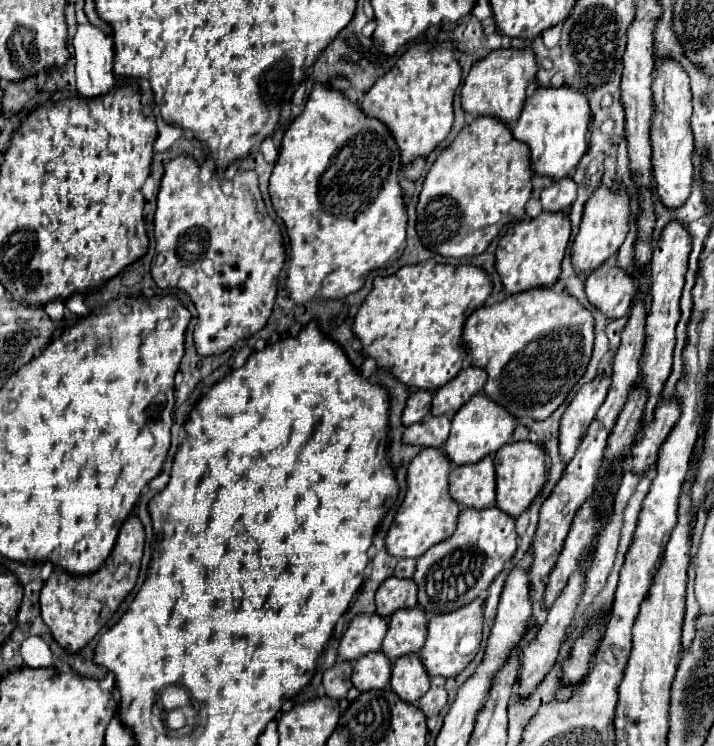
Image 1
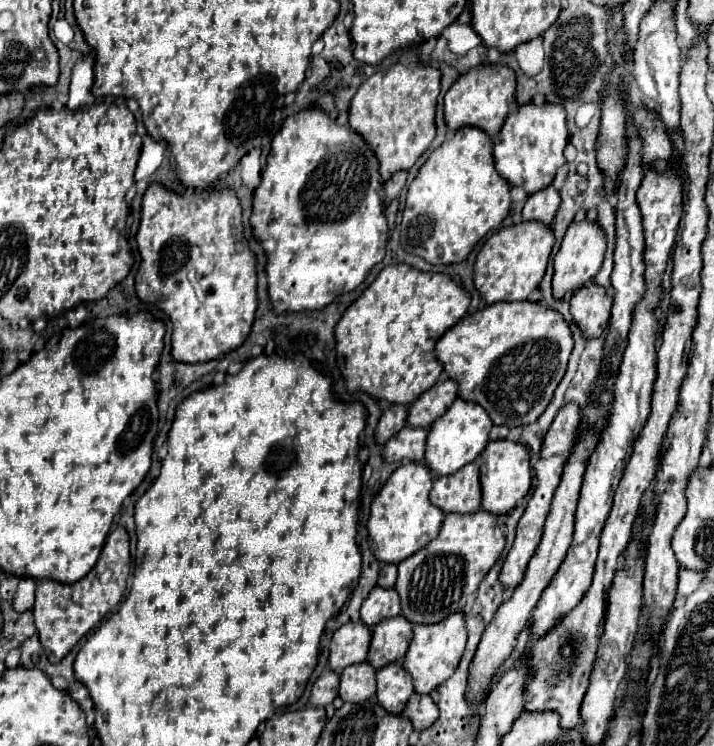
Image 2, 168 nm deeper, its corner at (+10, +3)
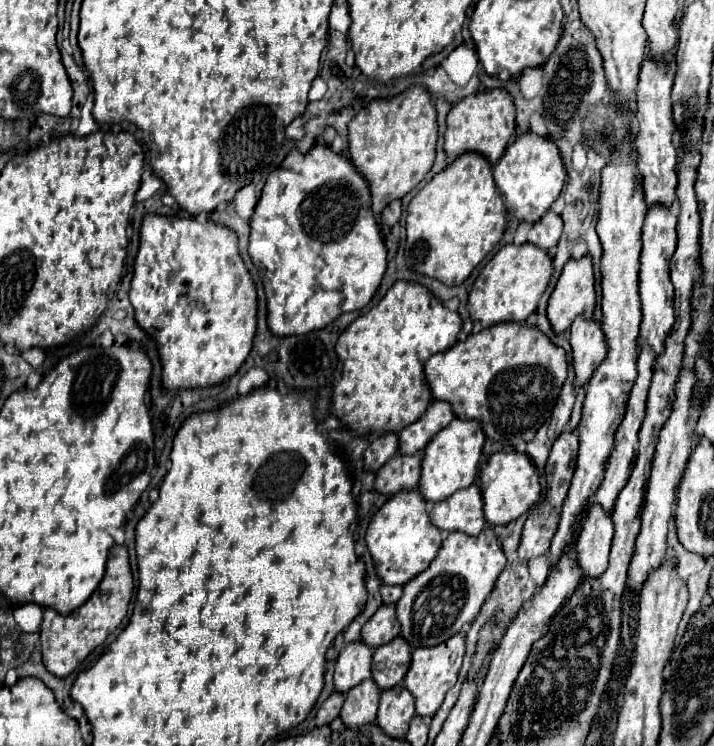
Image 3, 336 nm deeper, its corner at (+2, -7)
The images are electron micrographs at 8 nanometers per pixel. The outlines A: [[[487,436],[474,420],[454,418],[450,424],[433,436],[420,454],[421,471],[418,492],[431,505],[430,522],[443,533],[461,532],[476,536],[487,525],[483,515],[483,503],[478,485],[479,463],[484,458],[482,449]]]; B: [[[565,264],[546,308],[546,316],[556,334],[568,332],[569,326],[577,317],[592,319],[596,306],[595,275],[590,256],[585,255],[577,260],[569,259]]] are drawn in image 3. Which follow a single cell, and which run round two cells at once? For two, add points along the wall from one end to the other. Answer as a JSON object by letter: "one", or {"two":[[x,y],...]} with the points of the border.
{"A":{"two":[[477,482],[475,481],[431,505]]},"B":"one"}

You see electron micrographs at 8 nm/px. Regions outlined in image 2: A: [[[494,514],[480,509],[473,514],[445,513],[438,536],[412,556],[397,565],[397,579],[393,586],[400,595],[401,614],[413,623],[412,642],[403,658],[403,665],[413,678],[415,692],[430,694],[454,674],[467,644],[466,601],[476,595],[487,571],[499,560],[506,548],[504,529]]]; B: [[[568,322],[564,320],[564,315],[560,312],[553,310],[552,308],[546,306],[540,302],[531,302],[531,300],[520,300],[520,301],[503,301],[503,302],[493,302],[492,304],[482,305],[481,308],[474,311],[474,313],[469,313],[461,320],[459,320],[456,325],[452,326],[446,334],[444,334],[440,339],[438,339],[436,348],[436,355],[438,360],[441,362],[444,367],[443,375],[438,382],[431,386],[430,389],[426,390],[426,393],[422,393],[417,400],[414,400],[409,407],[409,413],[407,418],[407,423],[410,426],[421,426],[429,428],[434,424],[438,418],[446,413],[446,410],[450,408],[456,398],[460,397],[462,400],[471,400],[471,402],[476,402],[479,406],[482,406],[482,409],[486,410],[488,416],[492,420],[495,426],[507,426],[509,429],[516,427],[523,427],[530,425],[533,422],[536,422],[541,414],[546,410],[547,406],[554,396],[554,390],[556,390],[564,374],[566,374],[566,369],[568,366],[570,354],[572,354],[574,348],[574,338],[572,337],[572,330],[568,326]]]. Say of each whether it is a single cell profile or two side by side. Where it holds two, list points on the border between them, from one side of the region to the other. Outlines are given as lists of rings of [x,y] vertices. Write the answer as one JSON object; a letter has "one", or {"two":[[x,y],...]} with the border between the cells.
{"A":{"two":[[463,610],[451,613],[434,623],[413,624]]},"B":{"two":[[444,374],[457,381],[457,394],[459,396]]}}

